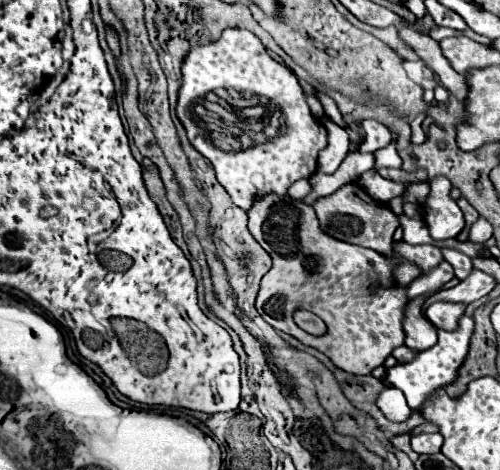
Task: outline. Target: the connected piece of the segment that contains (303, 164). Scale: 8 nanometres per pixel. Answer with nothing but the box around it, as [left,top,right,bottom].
[176,28,326,210]

